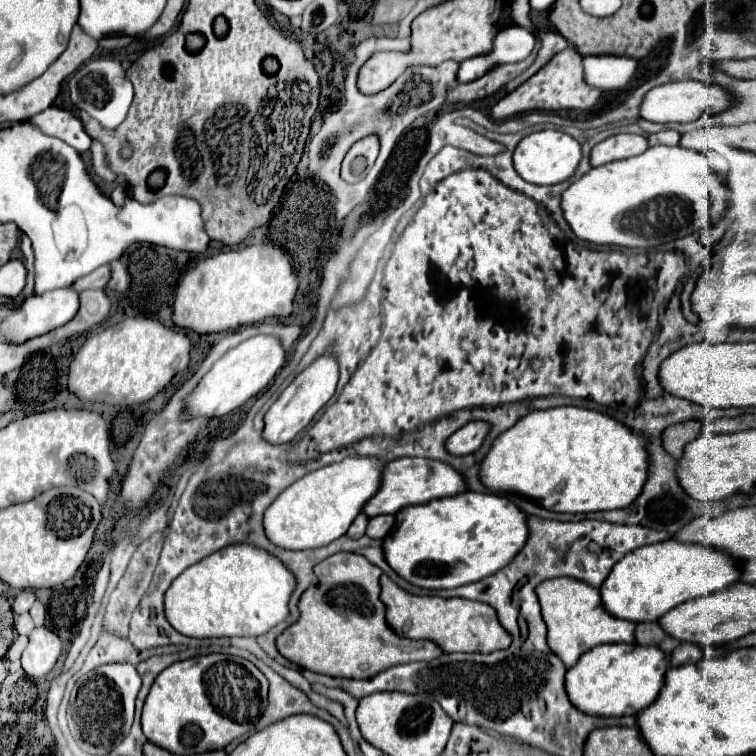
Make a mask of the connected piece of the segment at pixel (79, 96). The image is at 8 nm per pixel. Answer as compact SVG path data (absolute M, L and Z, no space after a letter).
M92 59L84 63L68 81L72 103L100 121L102 127L116 129L128 115L128 109L134 99L132 83L124 77L124 69L116 59Z

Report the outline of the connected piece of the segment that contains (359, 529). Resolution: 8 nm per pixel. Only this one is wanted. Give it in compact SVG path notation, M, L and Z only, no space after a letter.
M362 513L362 515L358 515L358 519L354 519L354 523L350 525L350 531L348 531L348 535L352 537L352 539L358 539L358 537L362 537L364 533L366 533L366 525L368 525L368 515L366 513Z

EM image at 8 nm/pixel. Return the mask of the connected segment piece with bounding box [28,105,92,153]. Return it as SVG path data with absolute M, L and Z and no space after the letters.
M52 105L46 111L30 117L28 123L34 123L40 131L44 131L44 133L48 131L52 137L62 139L64 143L68 143L70 147L74 147L78 153L90 151L92 139L84 131L82 121L78 117L74 117L70 111L62 109L62 107Z

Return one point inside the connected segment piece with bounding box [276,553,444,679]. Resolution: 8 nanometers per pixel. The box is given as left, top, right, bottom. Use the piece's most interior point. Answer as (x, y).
(342, 630)

